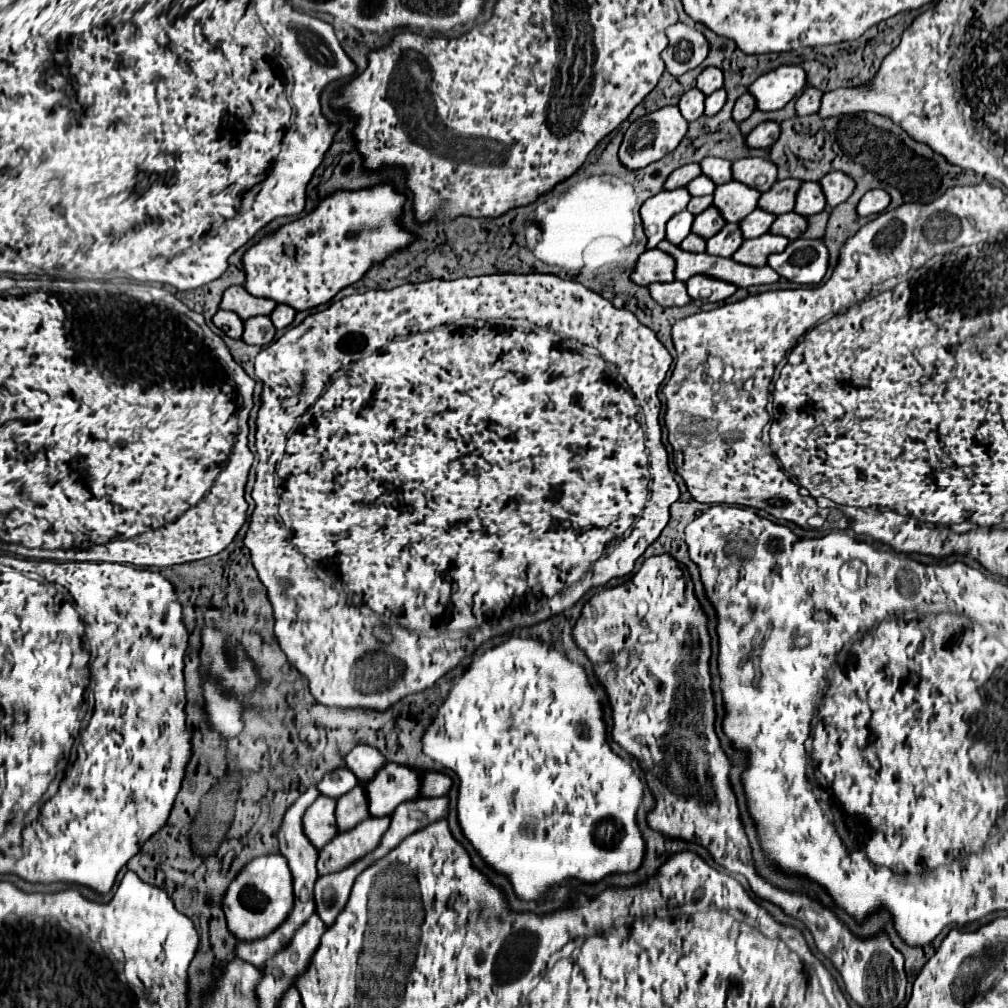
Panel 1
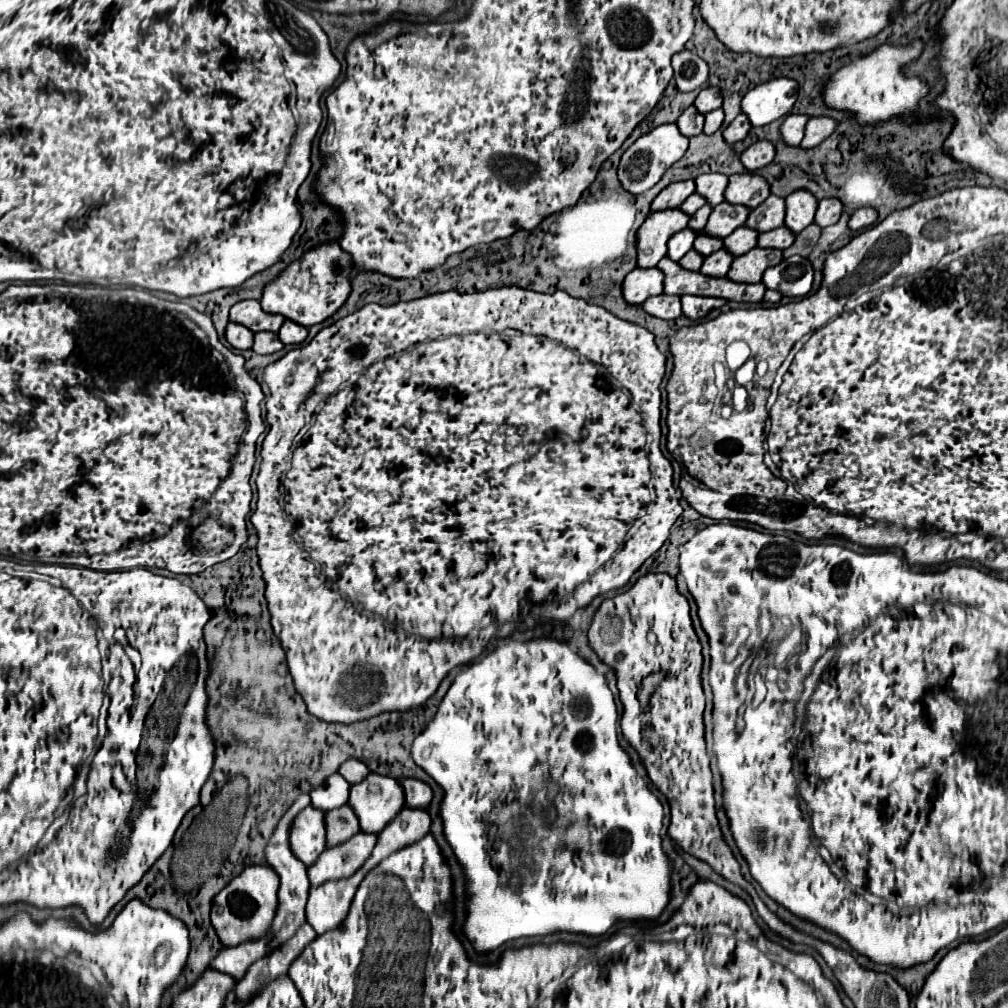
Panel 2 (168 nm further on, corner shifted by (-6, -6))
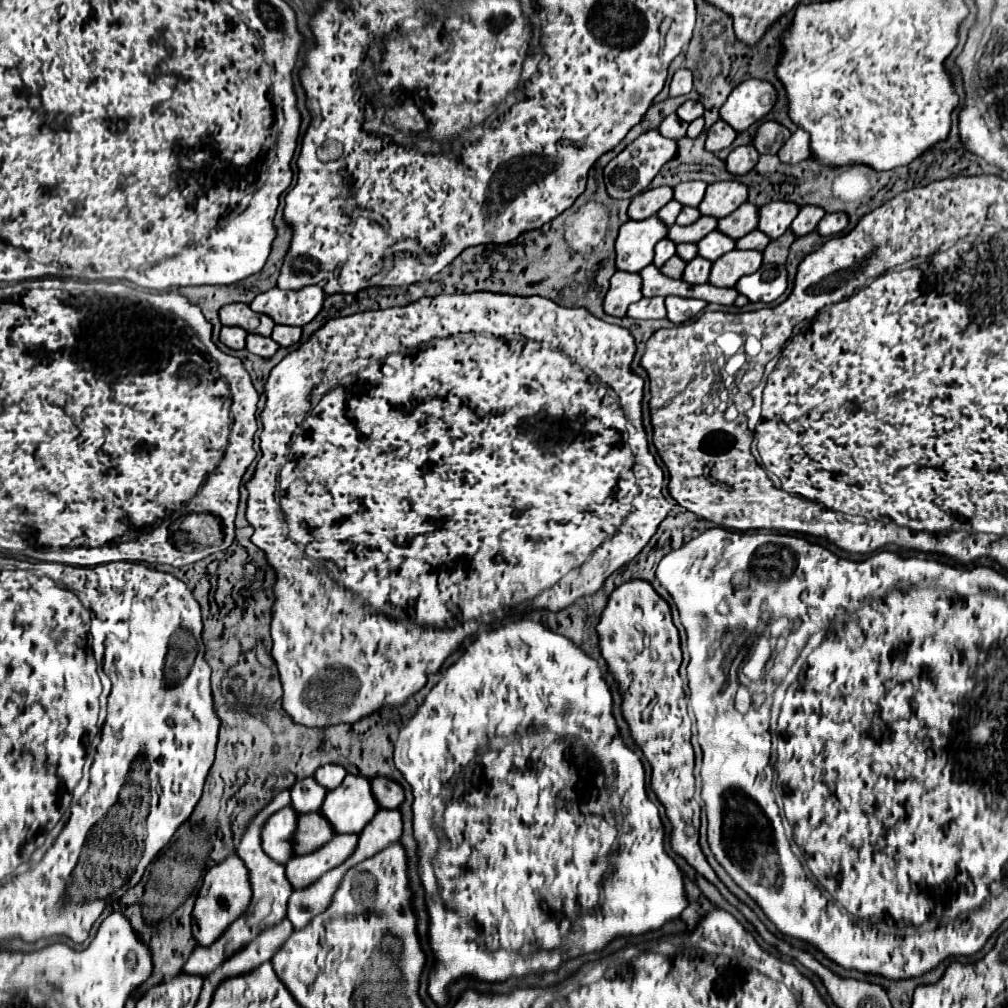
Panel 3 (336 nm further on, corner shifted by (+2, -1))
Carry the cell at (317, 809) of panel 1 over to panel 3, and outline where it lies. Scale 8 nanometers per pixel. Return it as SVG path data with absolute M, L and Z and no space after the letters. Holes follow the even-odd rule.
M283 807L267 819L261 831L263 851L277 863L285 865L293 857L293 833L297 827L297 813L293 807Z

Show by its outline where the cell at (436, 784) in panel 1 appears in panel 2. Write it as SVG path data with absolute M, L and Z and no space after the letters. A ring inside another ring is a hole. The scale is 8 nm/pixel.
M405 778L401 780L401 786L405 790L405 802L411 808L427 808L433 800L433 790L427 782L417 778Z

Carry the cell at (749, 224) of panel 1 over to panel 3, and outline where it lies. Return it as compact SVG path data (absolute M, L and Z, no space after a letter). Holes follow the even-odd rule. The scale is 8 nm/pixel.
M711 231L697 245L699 245L699 257L709 259L709 261L715 261L721 255L725 255L725 253L735 249L735 241L727 239L727 235L723 235L719 231Z

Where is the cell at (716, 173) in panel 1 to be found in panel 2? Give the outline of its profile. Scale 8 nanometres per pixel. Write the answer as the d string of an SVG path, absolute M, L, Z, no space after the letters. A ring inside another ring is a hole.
M717 172L717 174L697 176L697 178L695 178L697 192L707 198L707 204L717 206L719 202L723 202L723 192L725 192L725 188L727 188L727 180L729 180L729 176L723 176L723 174L719 174L719 172Z

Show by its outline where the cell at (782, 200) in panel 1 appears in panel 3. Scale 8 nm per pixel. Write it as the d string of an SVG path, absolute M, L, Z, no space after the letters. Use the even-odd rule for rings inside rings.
M743 203L737 211L719 219L717 231L723 231L727 237L737 241L757 227L757 219L759 219L757 211L759 211L759 207L755 207L751 203Z

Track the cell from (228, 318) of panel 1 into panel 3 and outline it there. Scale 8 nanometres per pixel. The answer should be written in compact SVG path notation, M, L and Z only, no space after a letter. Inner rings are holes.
M223 327L221 329L221 341L229 349L245 349L245 337L247 337L247 331L241 327Z

